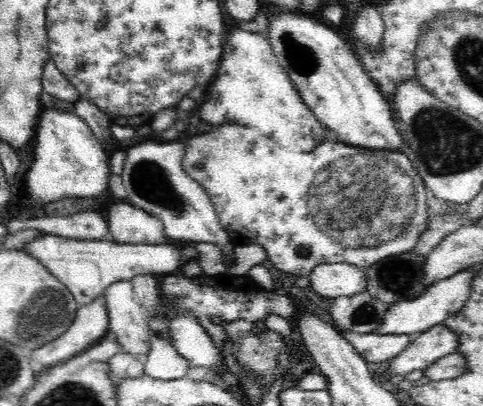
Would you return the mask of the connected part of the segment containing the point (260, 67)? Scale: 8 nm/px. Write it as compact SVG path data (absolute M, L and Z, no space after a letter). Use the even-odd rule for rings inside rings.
M229 25L223 41L220 66L208 90L210 98L199 107L202 122L212 127L229 123L256 128L292 153L310 153L324 140L337 140L302 101L266 36Z

